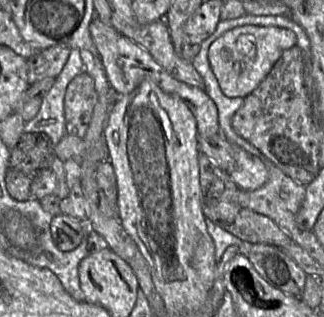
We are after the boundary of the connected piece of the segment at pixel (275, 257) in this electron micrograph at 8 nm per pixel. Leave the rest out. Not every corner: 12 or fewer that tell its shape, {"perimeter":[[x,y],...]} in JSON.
{"perimeter":[[281,248],[239,252],[269,284],[300,298],[308,275]]}

